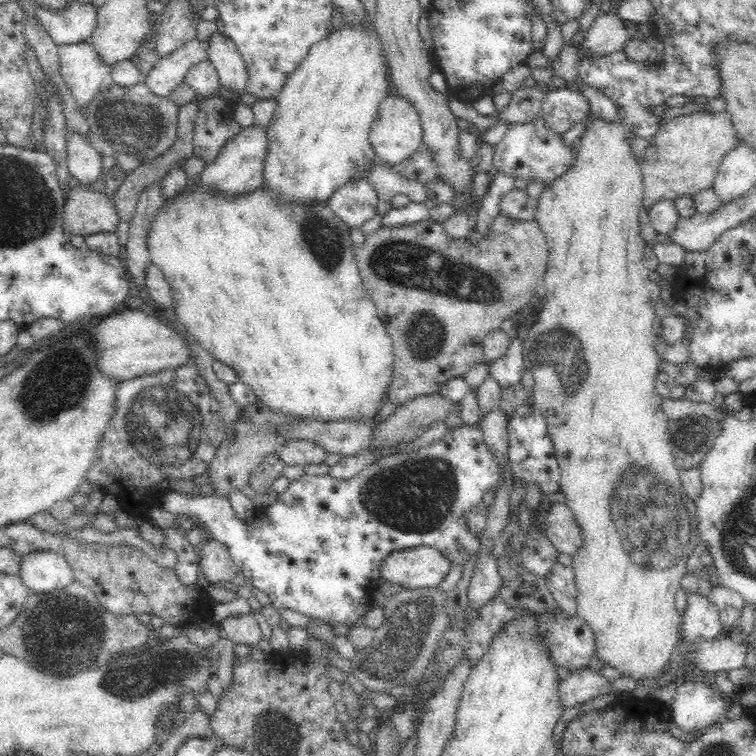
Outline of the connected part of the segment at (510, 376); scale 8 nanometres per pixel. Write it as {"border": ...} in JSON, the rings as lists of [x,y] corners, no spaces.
{"border":[[[514,338],[508,346],[508,351],[501,358],[488,365],[489,372],[500,383],[502,389],[514,387],[521,382],[525,371],[523,348],[524,340]]]}

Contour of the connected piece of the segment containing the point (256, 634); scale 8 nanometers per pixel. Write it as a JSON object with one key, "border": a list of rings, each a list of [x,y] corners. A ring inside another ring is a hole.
{"border":[[[251,613],[243,615],[230,615],[223,619],[219,626],[226,632],[230,642],[234,644],[248,644],[248,646],[260,646],[262,632],[258,622]]]}

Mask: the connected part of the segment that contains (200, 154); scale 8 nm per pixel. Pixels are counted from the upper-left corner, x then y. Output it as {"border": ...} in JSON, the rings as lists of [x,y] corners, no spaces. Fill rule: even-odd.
{"border":[[[216,95],[202,101],[200,109],[192,140],[193,154],[208,164],[241,131],[242,126],[232,118],[234,110],[230,101]]]}

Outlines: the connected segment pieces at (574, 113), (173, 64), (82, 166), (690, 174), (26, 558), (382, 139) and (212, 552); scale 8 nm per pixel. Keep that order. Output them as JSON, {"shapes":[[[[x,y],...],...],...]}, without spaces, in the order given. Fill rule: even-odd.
{"shapes":[[[[575,86],[550,89],[542,98],[542,119],[556,132],[567,132],[587,118],[590,110],[588,100]]],[[[194,36],[167,57],[158,58],[152,70],[143,77],[149,89],[158,96],[169,96],[184,80],[186,70],[194,63],[208,59],[205,42]]],[[[70,129],[67,134],[67,167],[69,174],[80,182],[80,185],[97,185],[100,177],[102,178],[102,154],[92,147],[89,140],[72,132]]],[[[693,112],[688,115],[676,116],[660,125],[658,132],[647,139],[648,146],[645,155],[640,163],[640,173],[642,173],[643,202],[645,210],[650,208],[656,200],[660,198],[676,199],[680,196],[693,195],[701,190],[710,188],[714,182],[718,167],[722,159],[736,148],[742,141],[738,136],[736,127],[733,125],[732,117],[728,112]]],[[[36,551],[21,555],[19,575],[31,593],[50,593],[64,589],[75,581],[72,567],[53,552]]],[[[386,96],[379,104],[379,108],[369,128],[369,141],[375,150],[377,161],[396,164],[410,158],[422,144],[422,127],[414,105],[401,96]]],[[[206,537],[199,545],[198,553],[201,570],[212,585],[234,580],[239,573],[228,545],[218,542],[215,538]]]]}

